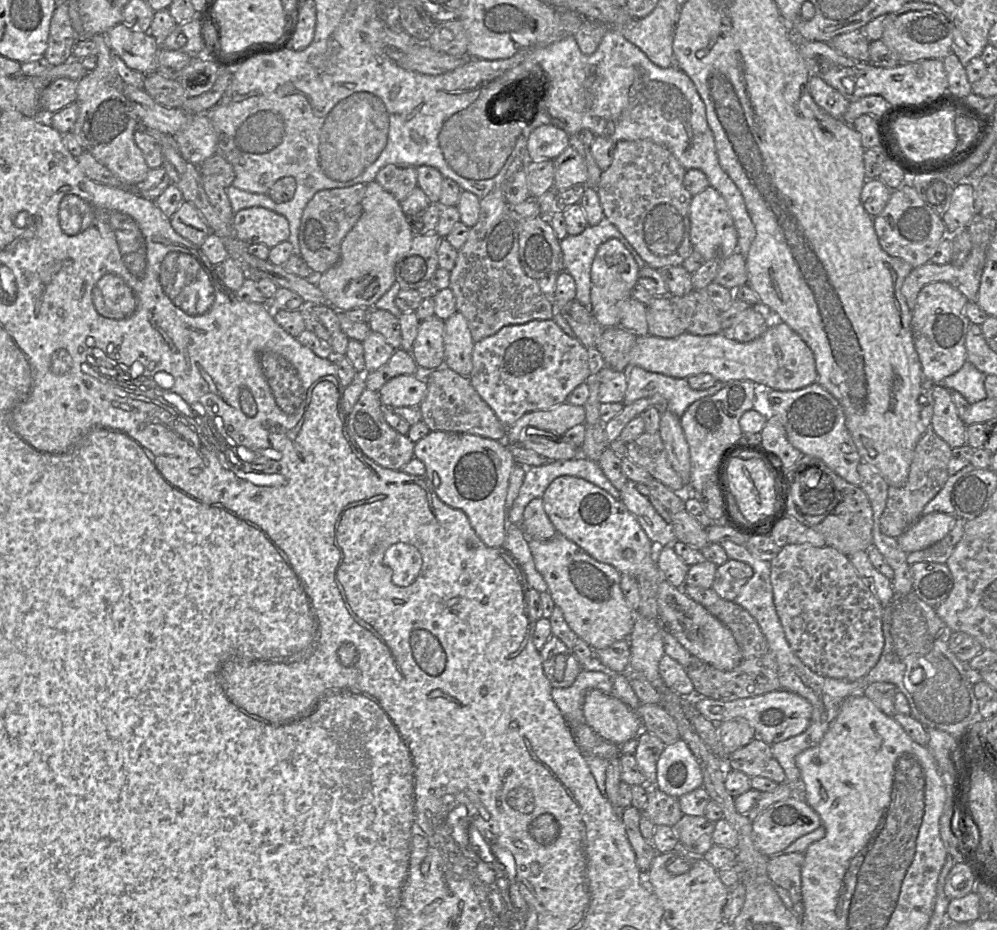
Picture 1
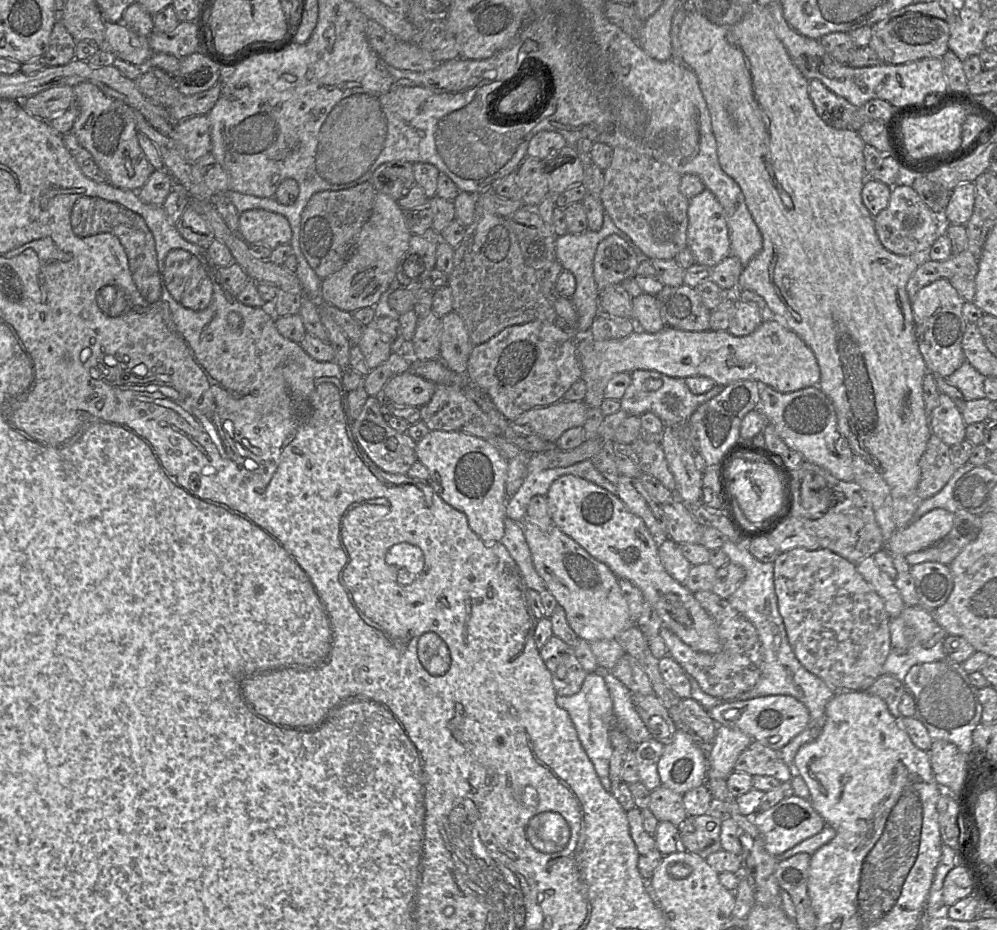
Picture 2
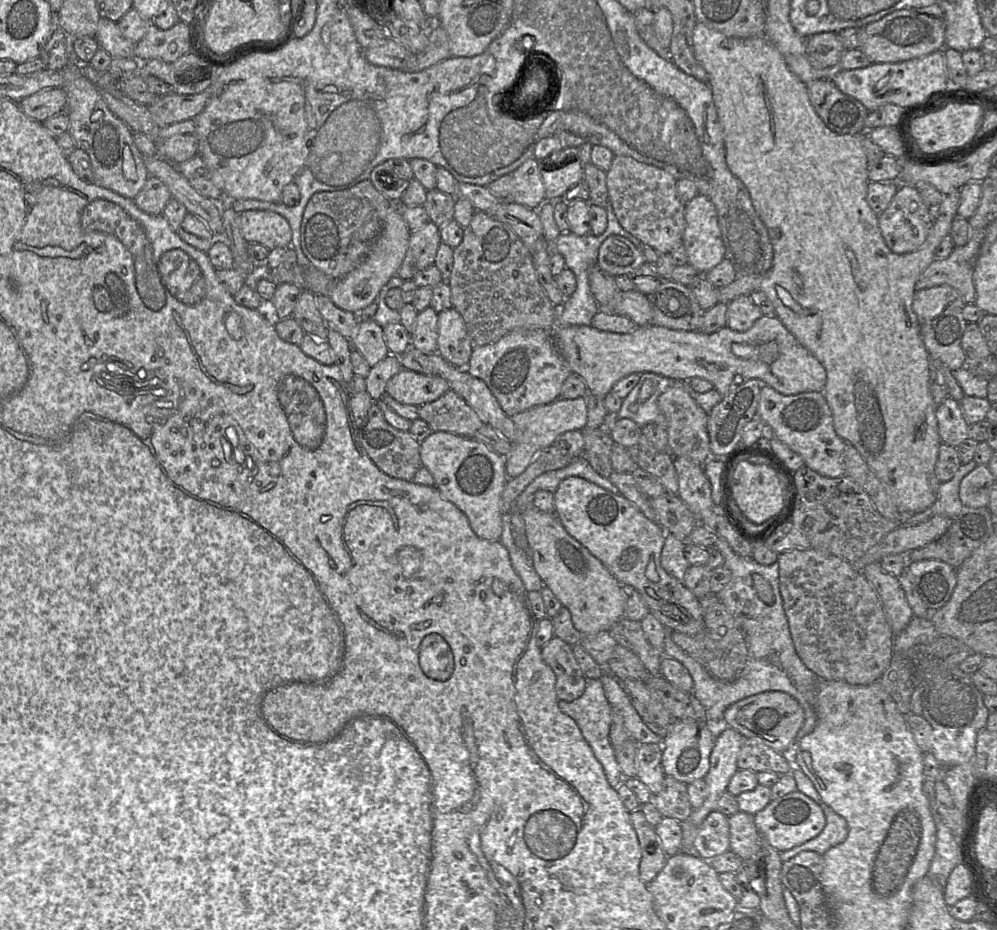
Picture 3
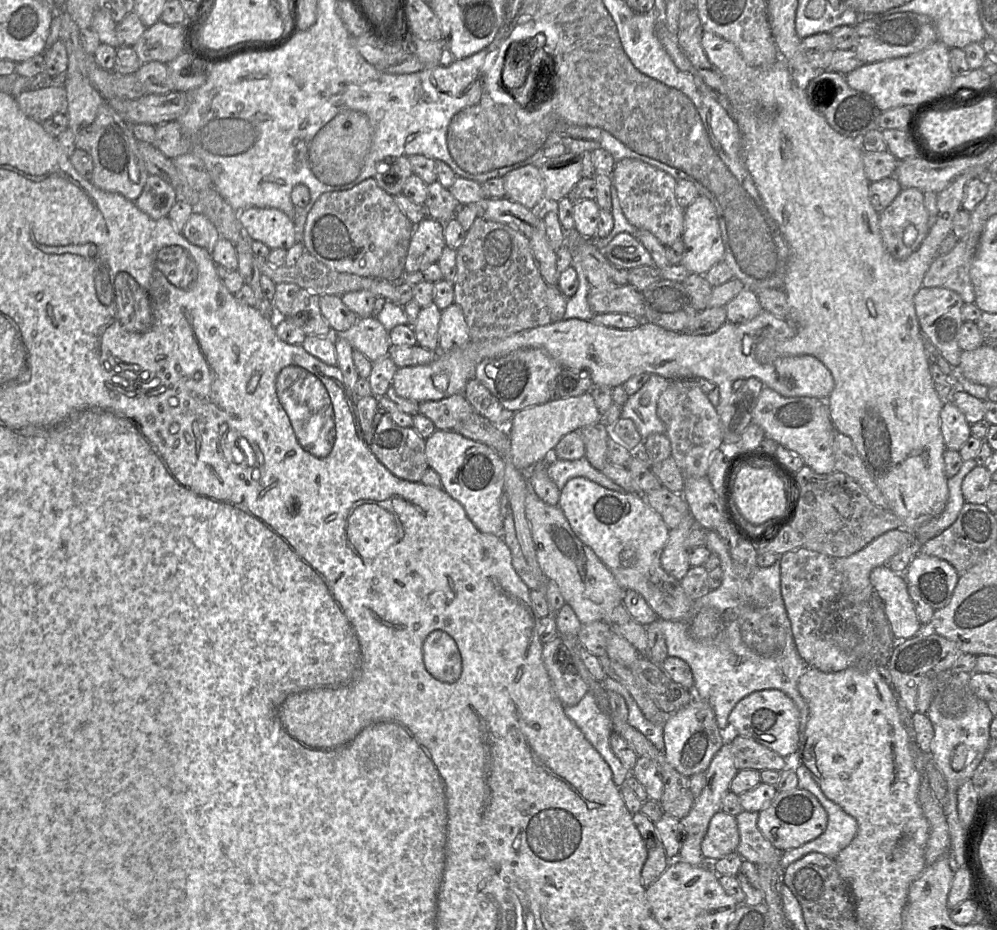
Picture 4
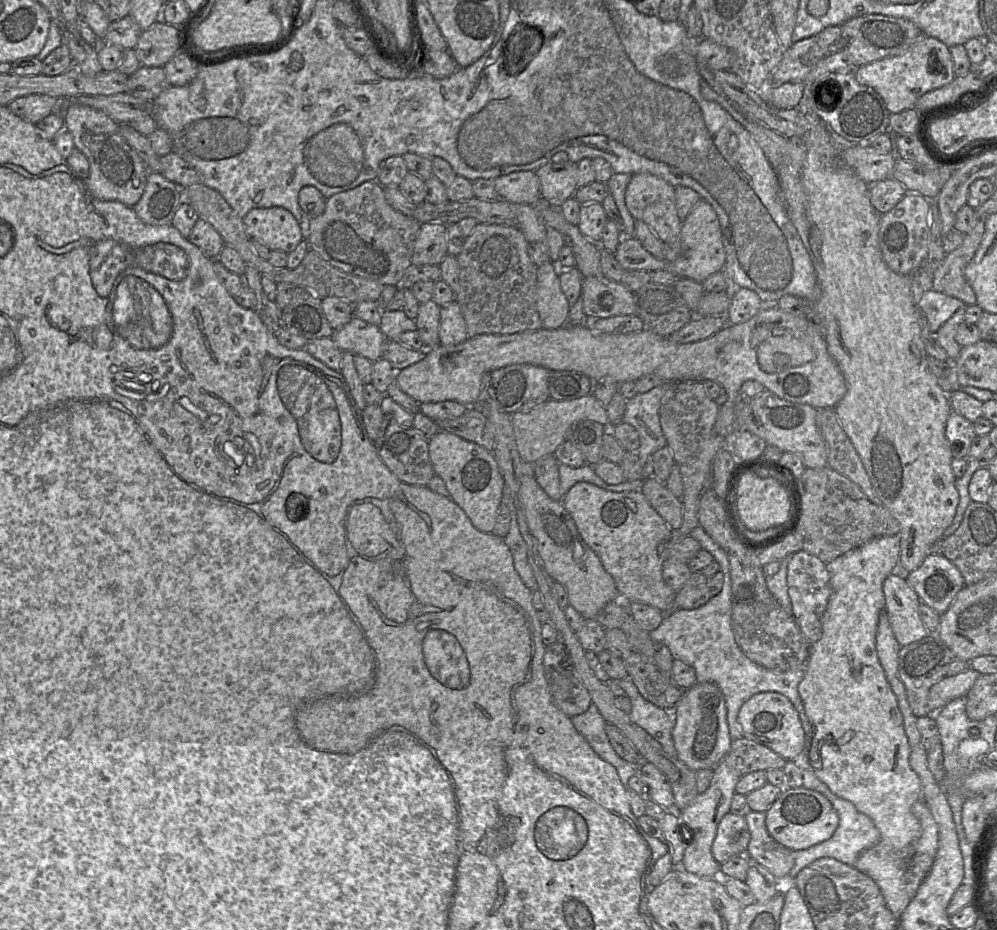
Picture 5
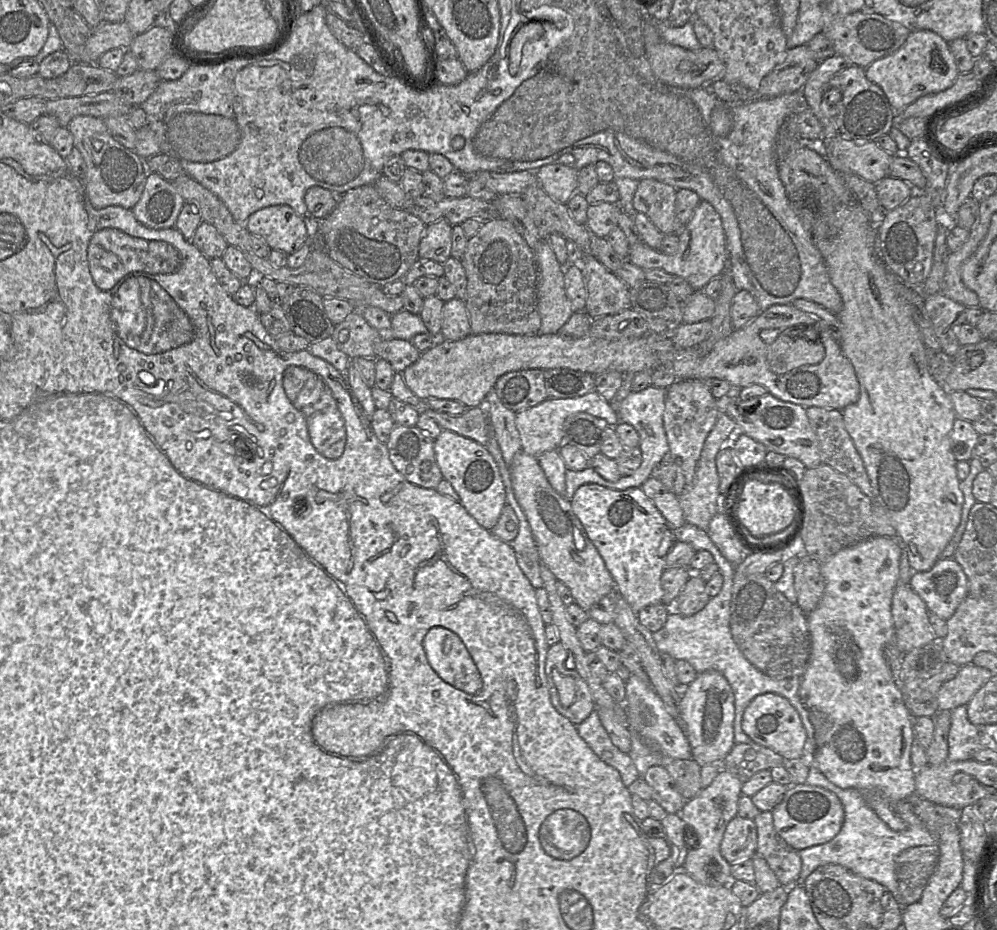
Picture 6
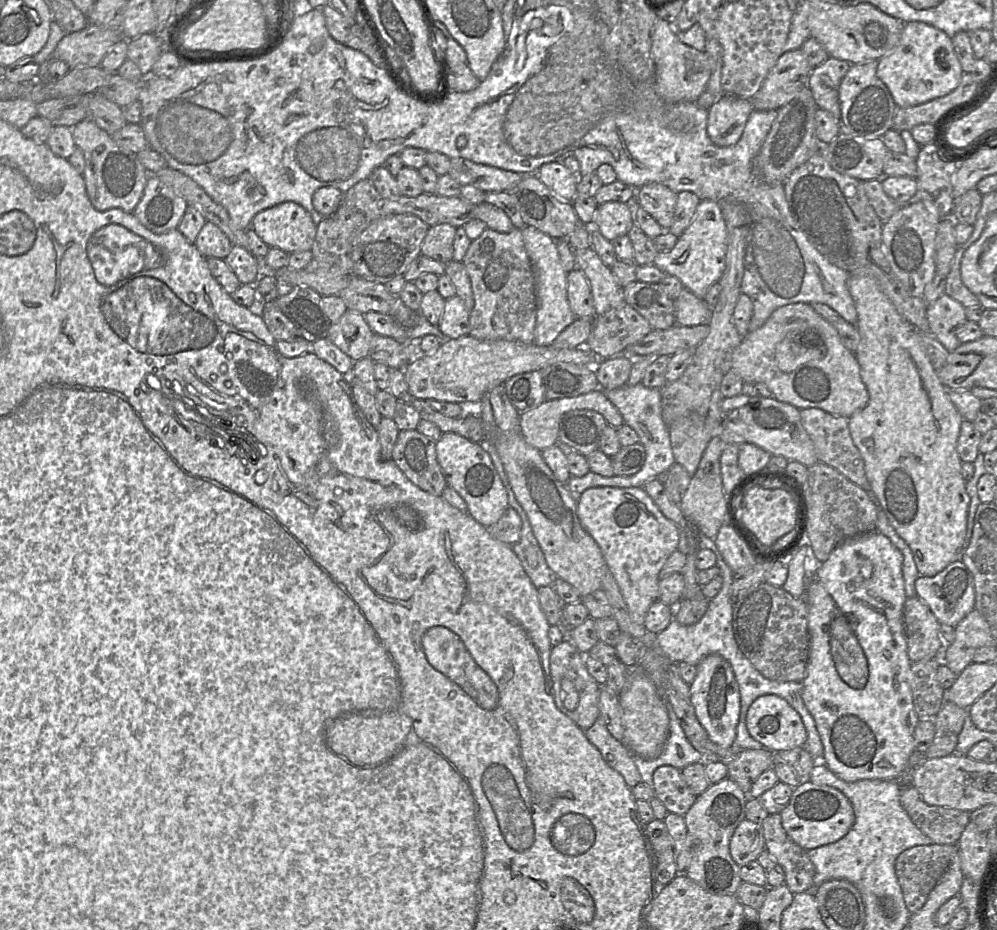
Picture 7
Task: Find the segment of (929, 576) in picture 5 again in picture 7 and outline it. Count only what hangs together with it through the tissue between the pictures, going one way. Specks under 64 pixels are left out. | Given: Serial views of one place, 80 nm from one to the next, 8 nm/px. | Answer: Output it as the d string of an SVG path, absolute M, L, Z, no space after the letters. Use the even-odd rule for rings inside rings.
M954 561L932 577L919 576L915 582L917 596L930 608L940 624L956 627L975 609L975 586L971 571L962 561Z

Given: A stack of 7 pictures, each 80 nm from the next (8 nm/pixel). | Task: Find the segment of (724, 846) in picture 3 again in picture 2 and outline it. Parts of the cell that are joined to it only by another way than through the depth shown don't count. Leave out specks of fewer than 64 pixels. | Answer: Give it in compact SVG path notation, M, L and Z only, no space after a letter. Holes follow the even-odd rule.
M711 815L687 816L680 829L680 847L706 859L722 849L720 831L722 820Z

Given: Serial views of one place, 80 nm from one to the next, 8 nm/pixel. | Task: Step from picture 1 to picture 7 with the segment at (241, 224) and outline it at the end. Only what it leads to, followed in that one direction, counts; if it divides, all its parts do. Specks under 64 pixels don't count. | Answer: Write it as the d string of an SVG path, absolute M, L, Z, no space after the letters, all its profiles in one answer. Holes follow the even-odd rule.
M293 201L283 202L257 213L250 226L270 248L279 248L289 254L310 251L317 232L311 214Z

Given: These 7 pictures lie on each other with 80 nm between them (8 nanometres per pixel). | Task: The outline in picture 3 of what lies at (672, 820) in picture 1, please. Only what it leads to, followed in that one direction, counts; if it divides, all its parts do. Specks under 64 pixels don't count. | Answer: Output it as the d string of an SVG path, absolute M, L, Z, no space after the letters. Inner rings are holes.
M664 776L662 789L652 795L652 802L663 817L683 822L690 816L693 808L688 798L687 786L671 776Z

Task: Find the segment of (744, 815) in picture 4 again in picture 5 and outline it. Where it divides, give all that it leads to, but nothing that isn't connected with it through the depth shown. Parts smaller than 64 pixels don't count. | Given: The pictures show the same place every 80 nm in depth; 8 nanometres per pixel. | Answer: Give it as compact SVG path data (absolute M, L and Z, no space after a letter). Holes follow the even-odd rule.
M751 811L745 817L750 833L746 856L754 859L784 883L792 867L792 851L779 844L767 831L765 812Z

